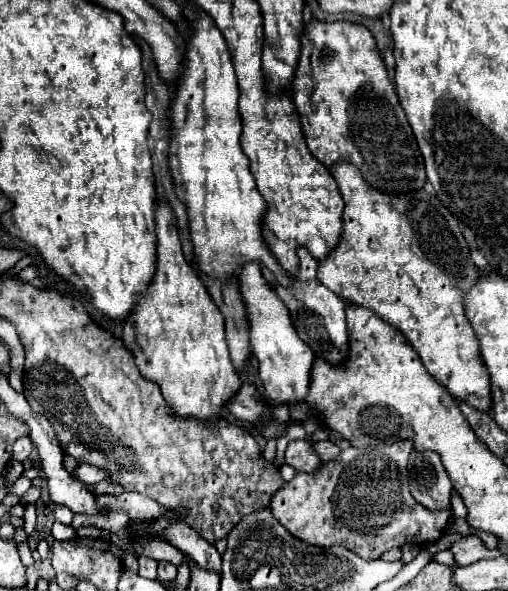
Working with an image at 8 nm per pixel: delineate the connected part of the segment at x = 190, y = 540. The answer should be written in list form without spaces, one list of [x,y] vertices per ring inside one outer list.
[[[176,522],[166,530],[166,540],[176,544],[182,552],[186,552],[196,566],[204,570],[220,572],[222,568],[222,556],[216,552],[212,544],[206,544],[192,528],[188,528],[184,522]]]

